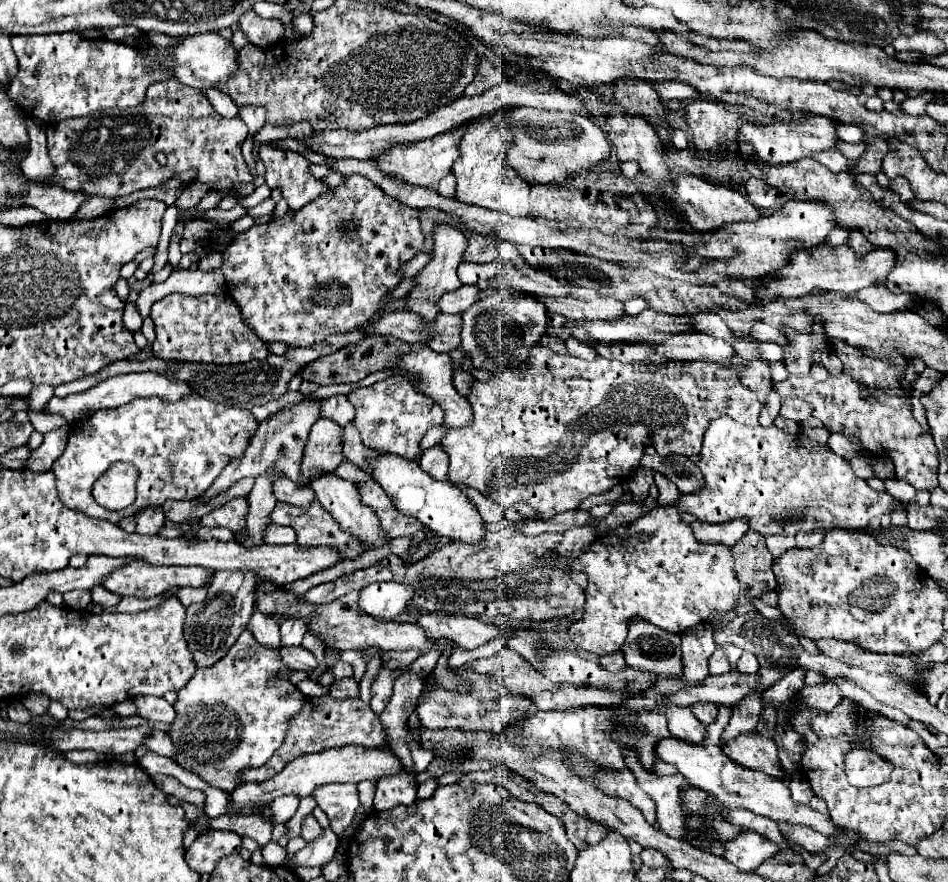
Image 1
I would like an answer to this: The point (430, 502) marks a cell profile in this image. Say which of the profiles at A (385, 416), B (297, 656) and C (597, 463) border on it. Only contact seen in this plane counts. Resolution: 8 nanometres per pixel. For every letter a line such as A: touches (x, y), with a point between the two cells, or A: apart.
A: touches (403, 457)
B: apart
C: touches (451, 483)

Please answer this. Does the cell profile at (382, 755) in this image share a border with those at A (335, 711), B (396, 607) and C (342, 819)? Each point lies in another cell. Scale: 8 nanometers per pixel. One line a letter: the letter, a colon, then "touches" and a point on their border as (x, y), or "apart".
A: touches (312, 752)
B: apart
C: touches (332, 783)

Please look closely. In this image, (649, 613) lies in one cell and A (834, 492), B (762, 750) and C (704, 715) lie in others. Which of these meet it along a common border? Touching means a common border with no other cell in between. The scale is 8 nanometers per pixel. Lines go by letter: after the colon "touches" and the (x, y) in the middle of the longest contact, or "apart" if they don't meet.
A: touches (676, 510)
B: apart
C: apart

